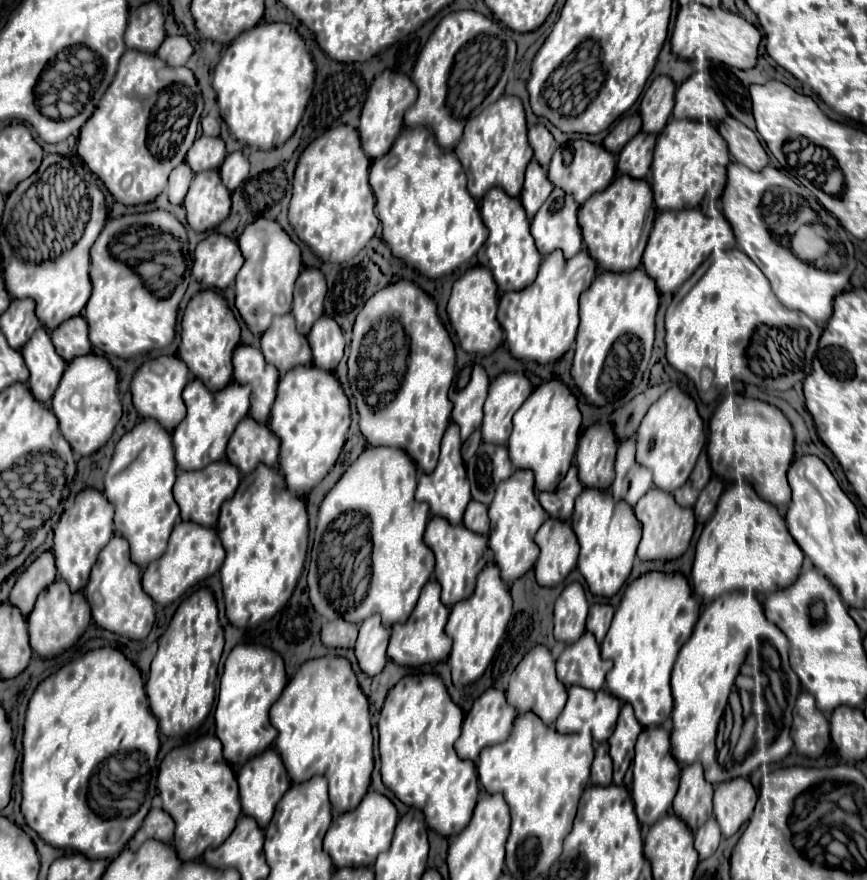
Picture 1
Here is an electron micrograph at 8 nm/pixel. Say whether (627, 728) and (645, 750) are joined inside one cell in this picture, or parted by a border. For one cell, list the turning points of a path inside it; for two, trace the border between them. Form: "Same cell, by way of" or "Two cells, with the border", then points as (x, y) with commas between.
Two cells, with the border (631, 776), (633, 755), (635, 755), (635, 745), (637, 739), (639, 738), (639, 735), (642, 733), (643, 727)

